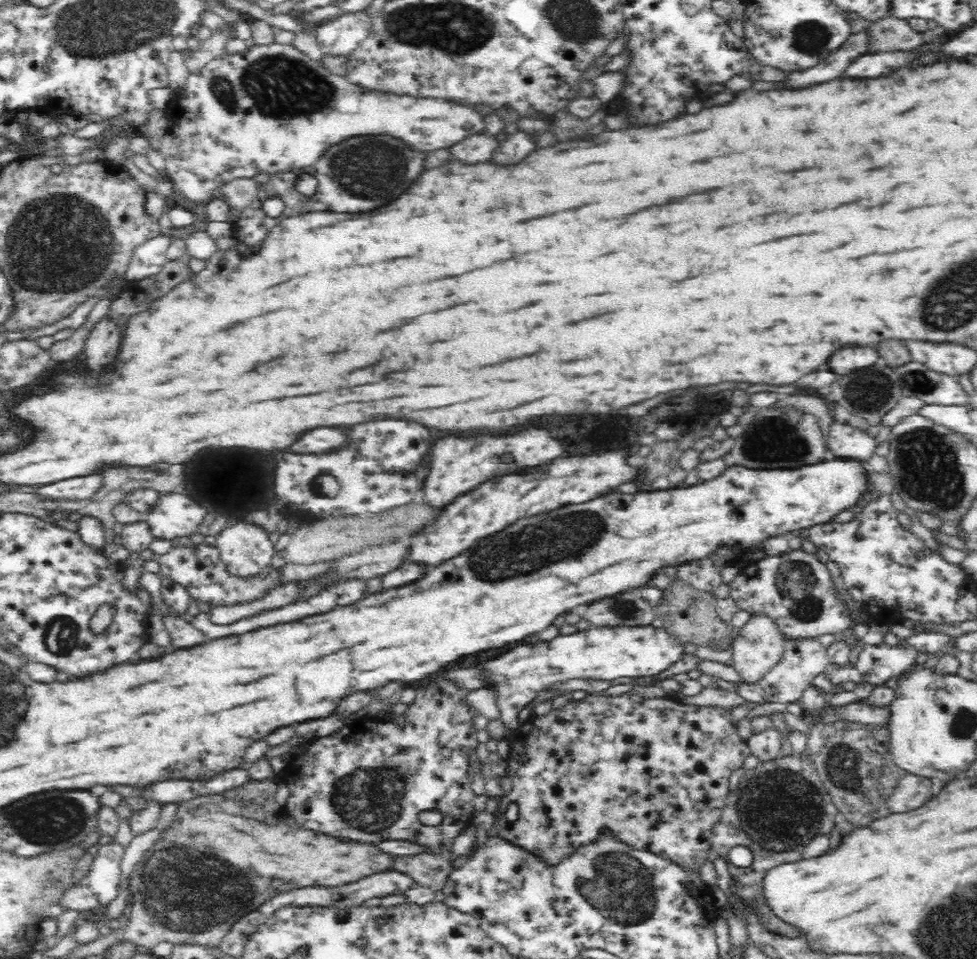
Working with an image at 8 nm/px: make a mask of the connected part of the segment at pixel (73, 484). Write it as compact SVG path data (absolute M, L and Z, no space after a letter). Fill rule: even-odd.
M92 474L92 476L84 476L84 478L80 476L80 480L62 480L52 486L42 486L42 488L38 488L36 494L40 494L48 500L80 502L94 497L102 486L104 486L104 477L100 474Z

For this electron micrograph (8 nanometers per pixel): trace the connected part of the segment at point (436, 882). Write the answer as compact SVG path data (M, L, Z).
M441 853L406 854L395 856L390 869L410 876L414 881L439 892L444 888L450 871L450 859Z

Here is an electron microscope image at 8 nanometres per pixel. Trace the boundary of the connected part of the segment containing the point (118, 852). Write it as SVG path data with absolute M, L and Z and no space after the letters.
M114 837L102 844L94 856L94 862L87 874L87 881L94 895L98 898L101 910L106 908L119 895L120 862L125 849Z

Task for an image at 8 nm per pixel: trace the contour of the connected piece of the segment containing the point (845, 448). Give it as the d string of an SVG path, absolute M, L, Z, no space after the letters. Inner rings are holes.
M832 422L828 428L828 444L840 458L864 462L874 456L879 435L875 431L862 431L848 423Z

